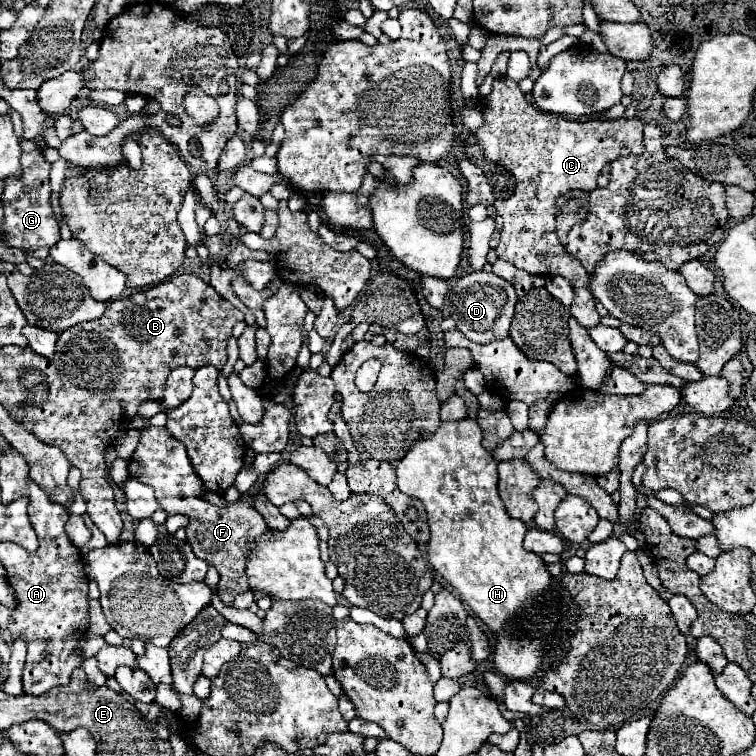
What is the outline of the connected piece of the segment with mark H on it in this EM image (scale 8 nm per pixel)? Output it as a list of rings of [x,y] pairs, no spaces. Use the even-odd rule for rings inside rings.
[[[462,419],[458,423],[442,423],[430,437],[414,443],[396,469],[398,489],[406,495],[418,497],[428,513],[430,541],[428,563],[442,579],[454,587],[460,599],[486,623],[494,625],[496,647],[494,665],[500,665],[502,677],[510,681],[538,679],[542,661],[546,657],[560,657],[562,647],[556,647],[558,635],[562,635],[562,623],[570,617],[570,607],[564,607],[558,597],[550,597],[552,575],[540,555],[524,549],[526,523],[508,517],[504,503],[498,495],[498,471],[494,457],[482,447],[482,429],[474,419]],[[538,597],[544,597],[544,605],[538,607]]]

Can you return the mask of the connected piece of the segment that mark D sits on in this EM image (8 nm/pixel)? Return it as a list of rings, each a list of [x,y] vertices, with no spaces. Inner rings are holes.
[[[476,271],[450,281],[448,291],[448,311],[456,321],[456,329],[460,329],[468,339],[476,343],[490,343],[496,339],[504,339],[510,333],[510,323],[516,305],[514,287],[488,271]]]

